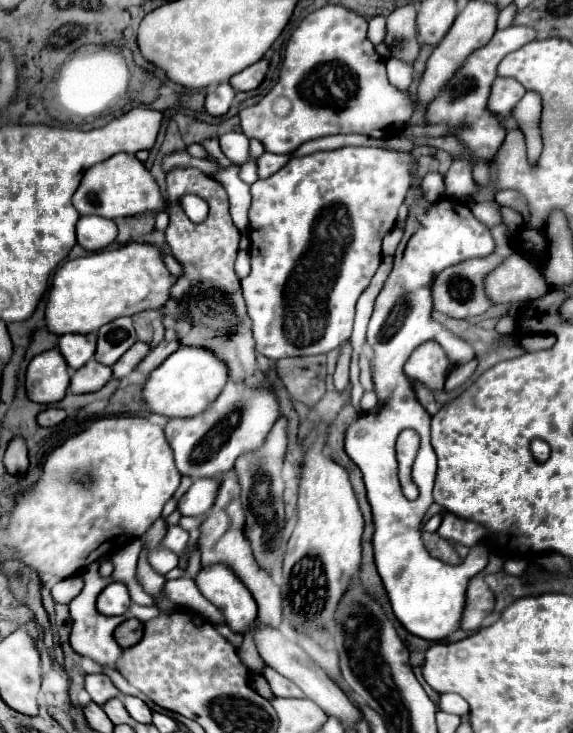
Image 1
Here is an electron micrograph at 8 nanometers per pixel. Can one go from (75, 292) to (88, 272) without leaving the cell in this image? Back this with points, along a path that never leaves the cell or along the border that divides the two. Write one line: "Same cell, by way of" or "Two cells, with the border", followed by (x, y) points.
Same cell, by way of (78, 282)

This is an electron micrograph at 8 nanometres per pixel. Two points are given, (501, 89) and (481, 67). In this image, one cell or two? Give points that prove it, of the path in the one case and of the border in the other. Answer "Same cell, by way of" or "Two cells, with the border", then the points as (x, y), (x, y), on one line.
Two cells, with the border (497, 77), (492, 84), (487, 107), (498, 119), (502, 128), (508, 132)

